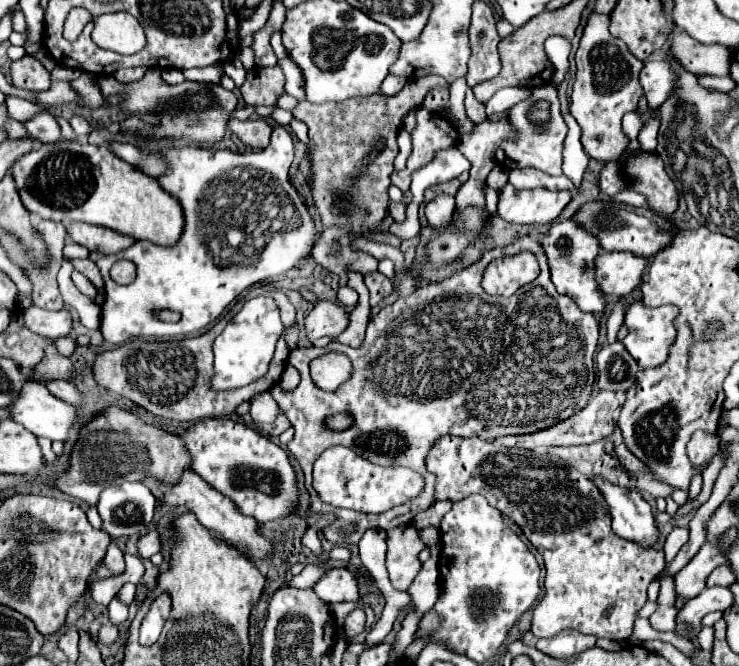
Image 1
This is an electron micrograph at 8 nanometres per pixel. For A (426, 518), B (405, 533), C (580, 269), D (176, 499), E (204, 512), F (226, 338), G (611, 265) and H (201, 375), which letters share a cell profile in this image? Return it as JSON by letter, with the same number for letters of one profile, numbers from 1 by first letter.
{"A":1,"B":2,"C":3,"D":4,"E":4,"F":5,"G":6,"H":7}

